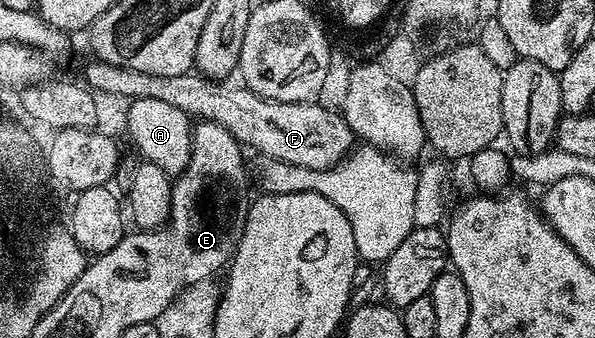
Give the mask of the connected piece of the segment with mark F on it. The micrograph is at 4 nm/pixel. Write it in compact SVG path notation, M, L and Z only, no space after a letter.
M96 59L95 64L91 64L87 68L87 80L85 79L86 87L94 90L96 93L102 94L104 92L107 96L127 96L131 100L137 98L157 98L161 102L169 102L169 106L177 106L177 110L181 110L189 117L198 118L199 120L212 120L221 126L225 126L225 130L229 130L229 134L233 134L235 141L239 143L244 149L250 150L252 148L255 152L260 152L260 157L276 160L277 162L289 162L293 166L305 166L309 170L325 170L326 168L334 168L336 164L340 164L342 160L346 160L347 153L356 145L357 137L351 131L351 127L345 122L345 118L338 111L335 112L331 108L326 108L325 105L319 104L320 102L312 102L306 100L305 102L277 102L276 100L265 100L257 93L251 91L246 86L238 86L239 88L230 88L227 82L218 82L216 80L209 80L205 76L196 74L194 71L186 72L185 74L173 74L172 76L157 76L155 74L141 74L139 70L125 70L123 66L113 66L106 64L101 59Z

